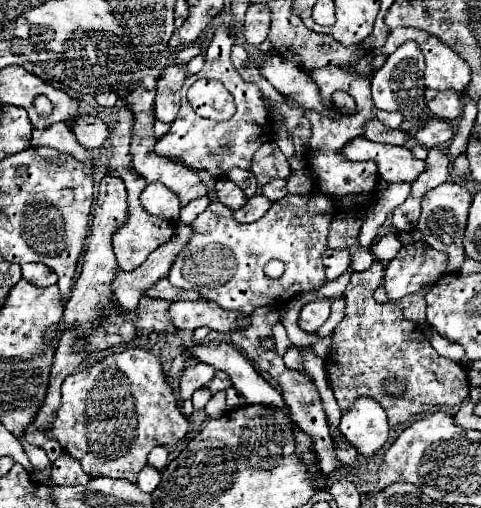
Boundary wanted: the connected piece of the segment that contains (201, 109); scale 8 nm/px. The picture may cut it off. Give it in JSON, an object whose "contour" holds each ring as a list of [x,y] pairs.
{"contour":[[[197,80],[187,92],[189,104],[199,116],[213,120],[229,120],[235,114],[235,102],[219,80]]]}

